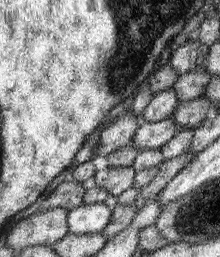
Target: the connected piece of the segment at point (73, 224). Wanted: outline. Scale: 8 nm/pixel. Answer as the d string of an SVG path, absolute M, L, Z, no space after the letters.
M83 204L69 211L69 232L92 234L101 232L112 220L112 210L104 204Z

